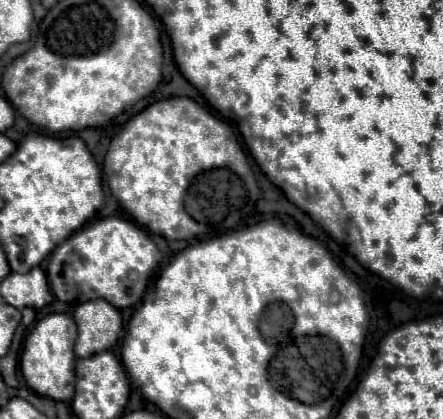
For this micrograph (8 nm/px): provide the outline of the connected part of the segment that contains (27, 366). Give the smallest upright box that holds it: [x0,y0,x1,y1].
[21,314,75,402]

